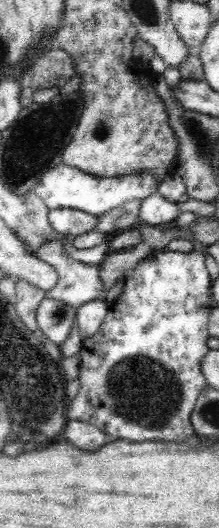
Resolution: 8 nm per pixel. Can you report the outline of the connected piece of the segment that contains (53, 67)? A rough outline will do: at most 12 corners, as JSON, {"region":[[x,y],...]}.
{"region":[[50,48],[22,74],[21,105],[32,94],[49,88],[60,88],[73,74],[70,55]]}

